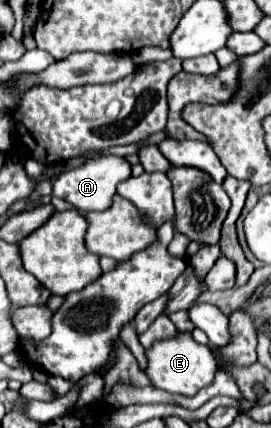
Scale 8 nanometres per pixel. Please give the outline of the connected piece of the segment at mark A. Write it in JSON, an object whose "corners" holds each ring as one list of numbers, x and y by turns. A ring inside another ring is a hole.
{"corners":[[115,155,93,157,87,159,83,165,61,173,53,181,53,195,65,199,67,203,71,203,81,211,105,211,107,205,111,205,111,197,115,195,117,183,127,179,129,175,131,175,131,165,123,157,115,157]]}

